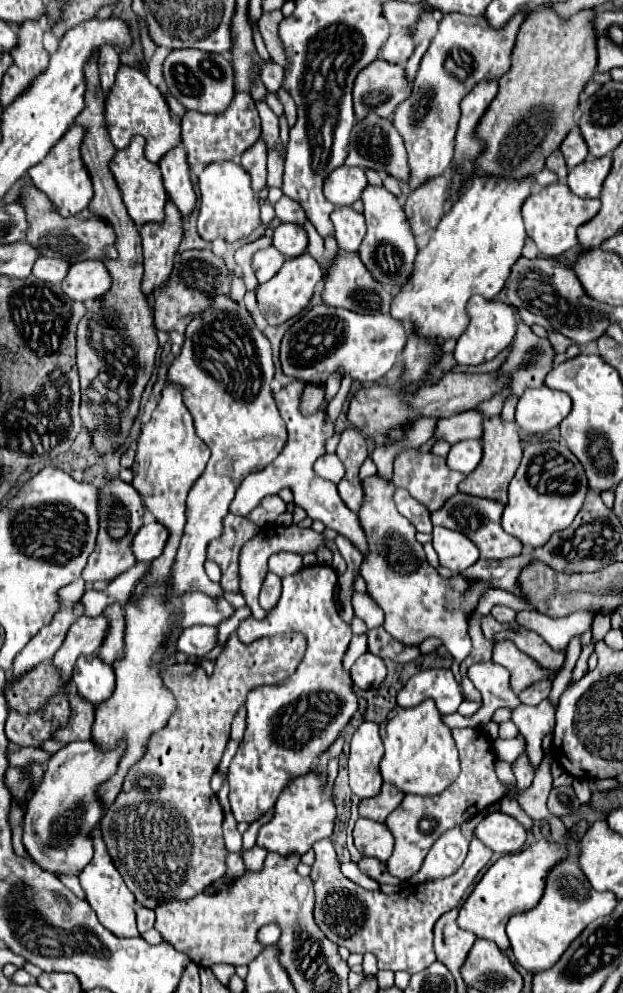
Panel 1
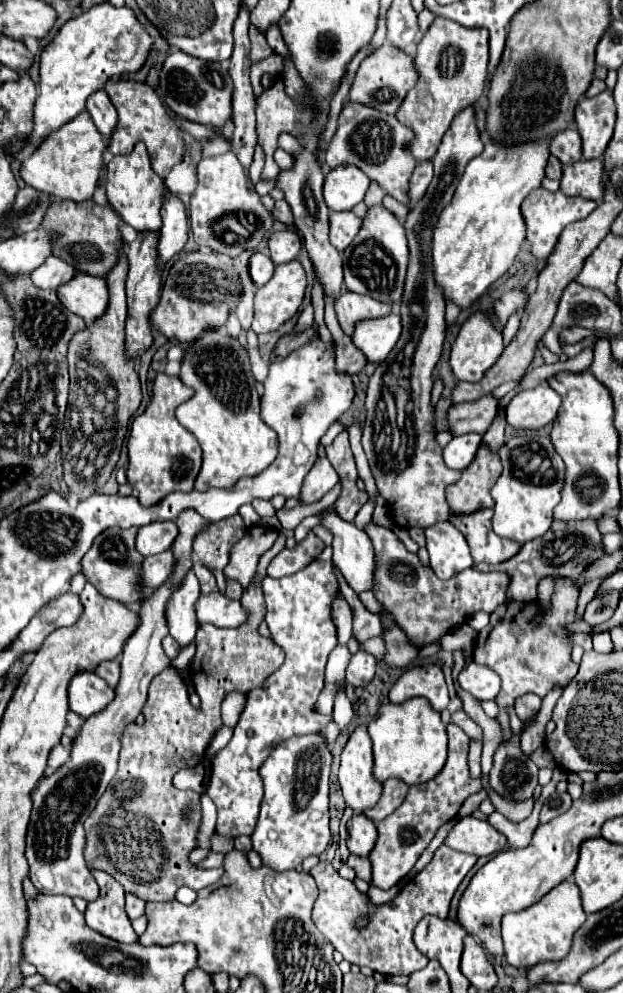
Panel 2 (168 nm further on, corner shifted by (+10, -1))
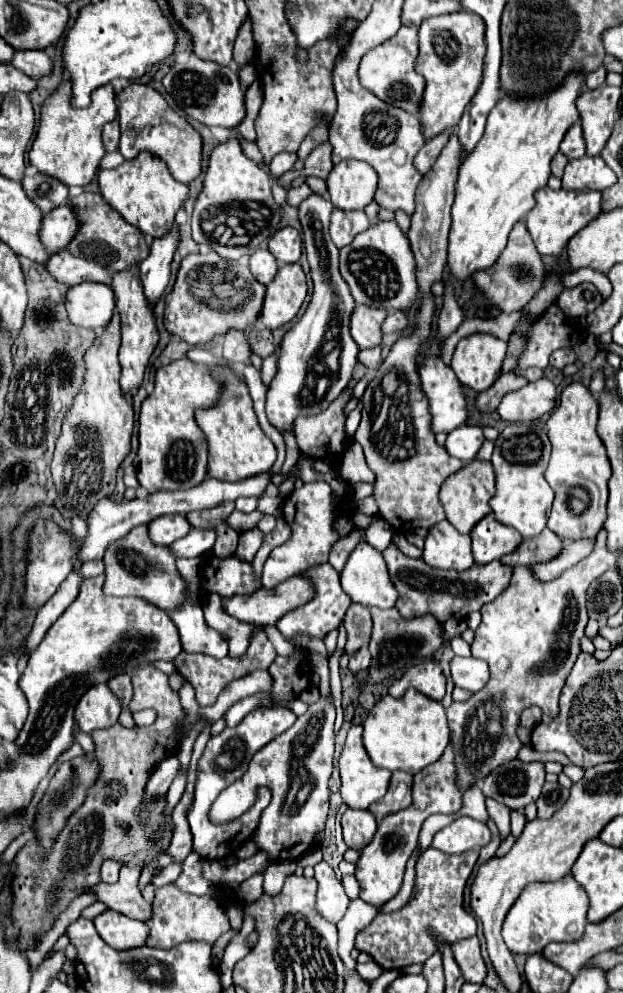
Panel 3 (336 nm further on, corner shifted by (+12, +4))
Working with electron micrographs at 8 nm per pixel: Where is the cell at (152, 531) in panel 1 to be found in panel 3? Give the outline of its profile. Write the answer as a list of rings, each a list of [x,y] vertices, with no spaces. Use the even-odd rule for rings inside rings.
[[[160,516],[148,524],[148,536],[158,546],[170,546],[174,540],[186,536],[190,528],[192,526],[184,516]]]

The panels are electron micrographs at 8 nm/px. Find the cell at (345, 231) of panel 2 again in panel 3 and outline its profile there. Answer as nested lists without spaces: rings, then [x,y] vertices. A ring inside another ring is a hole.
[[[336,208],[332,212],[332,222],[330,222],[332,242],[338,248],[344,248],[354,240],[356,234],[364,232],[368,226],[370,226],[370,220],[364,212],[342,212]]]

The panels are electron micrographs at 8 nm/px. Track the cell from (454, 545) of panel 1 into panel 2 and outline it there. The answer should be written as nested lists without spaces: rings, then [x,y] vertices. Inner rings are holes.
[[[450,521],[426,529],[426,549],[438,579],[450,579],[474,565],[464,535]]]

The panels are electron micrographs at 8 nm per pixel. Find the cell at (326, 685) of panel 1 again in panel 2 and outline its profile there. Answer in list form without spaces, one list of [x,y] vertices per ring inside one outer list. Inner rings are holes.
[[[316,559],[300,573],[282,579],[266,577],[262,589],[268,607],[266,623],[276,645],[284,649],[285,661],[268,677],[264,687],[248,693],[248,703],[232,739],[212,759],[210,781],[206,785],[206,795],[218,809],[216,833],[232,839],[254,831],[264,797],[258,767],[264,763],[268,753],[288,737],[322,731],[332,719],[314,711],[316,697],[324,687],[326,659],[338,643],[336,625],[332,621],[332,601],[340,595],[340,585],[332,561]]]

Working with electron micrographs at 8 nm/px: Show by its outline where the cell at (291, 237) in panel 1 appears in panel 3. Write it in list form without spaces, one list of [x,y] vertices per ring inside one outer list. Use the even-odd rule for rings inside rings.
[[[280,228],[268,242],[268,250],[274,254],[278,264],[292,264],[298,262],[302,254],[302,238],[300,232],[294,228]]]

